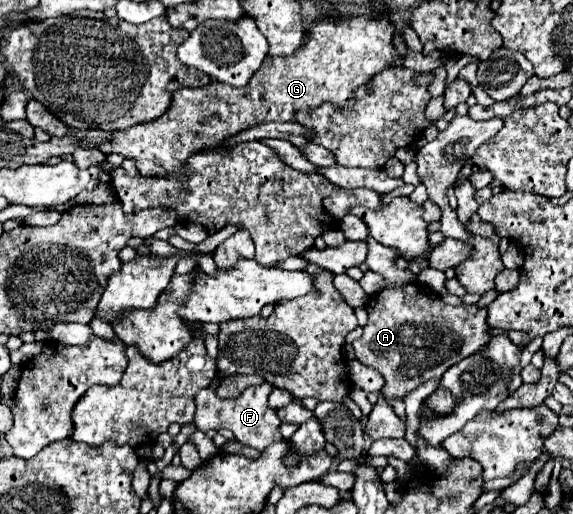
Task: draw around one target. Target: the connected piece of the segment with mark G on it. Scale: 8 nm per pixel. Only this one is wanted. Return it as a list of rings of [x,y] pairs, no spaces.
[[[366,16],[318,20],[308,42],[294,56],[268,56],[244,88],[232,88],[220,82],[210,82],[204,88],[180,88],[174,92],[166,114],[152,122],[114,132],[114,138],[104,142],[100,150],[136,160],[142,176],[168,176],[182,172],[188,158],[196,152],[222,148],[242,130],[262,122],[296,122],[296,112],[312,112],[324,102],[336,108],[348,108],[354,104],[354,92],[360,84],[384,68],[394,66],[392,34],[394,28],[390,22],[370,20]]]

